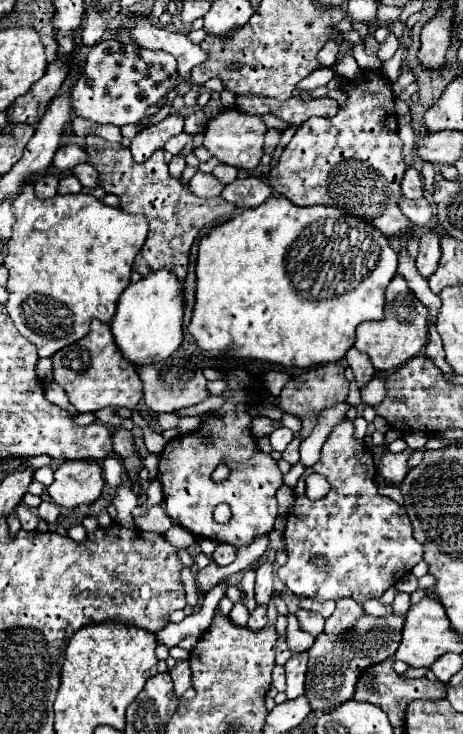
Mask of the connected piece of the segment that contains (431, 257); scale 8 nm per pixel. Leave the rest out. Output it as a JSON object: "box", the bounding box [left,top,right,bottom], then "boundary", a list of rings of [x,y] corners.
{"box":[415,232,441,278],"boundary":[[[423,232],[421,236],[421,246],[419,246],[419,256],[415,260],[415,266],[423,278],[429,278],[439,264],[441,258],[441,246],[439,246],[439,236],[433,232]]]}

